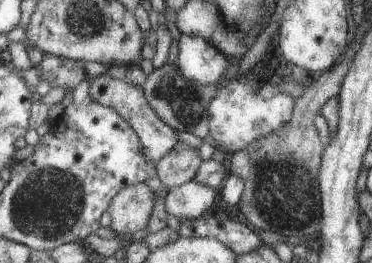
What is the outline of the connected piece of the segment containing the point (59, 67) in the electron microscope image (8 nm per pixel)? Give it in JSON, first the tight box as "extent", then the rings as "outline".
{"extent":[36,53,86,92],"outline":[[[44,53],[40,64],[36,66],[40,81],[46,81],[51,87],[63,86],[73,92],[86,78],[86,69],[83,61],[73,61],[69,58]]]}

